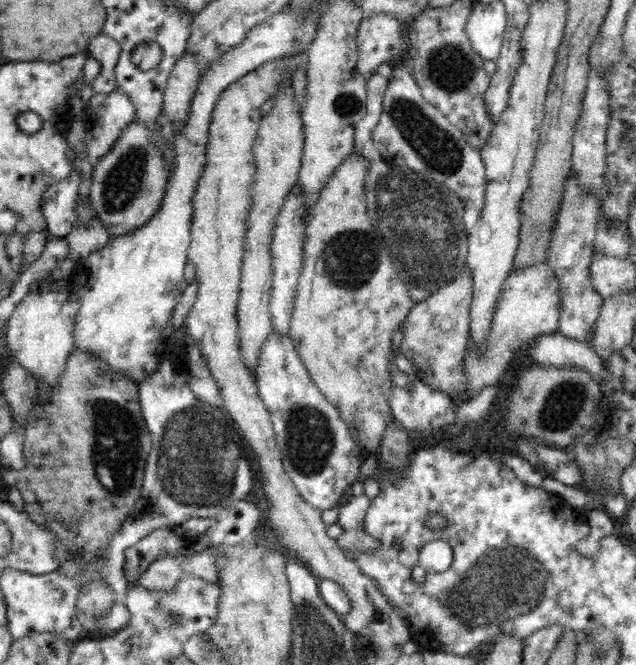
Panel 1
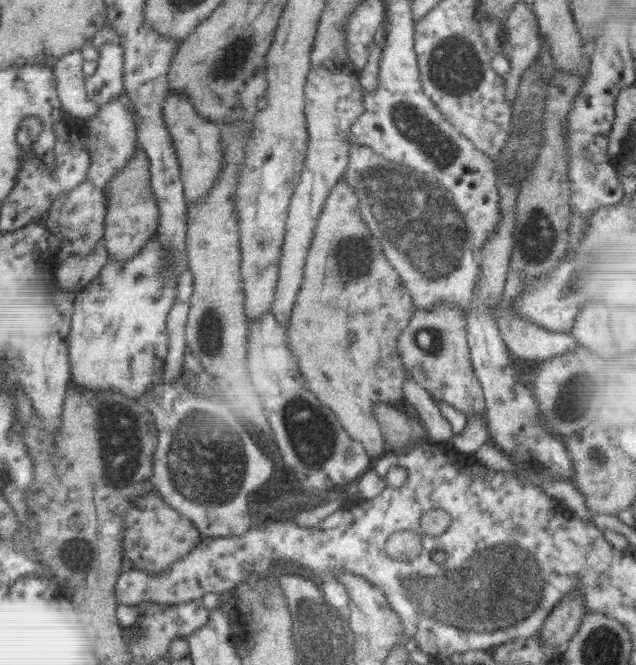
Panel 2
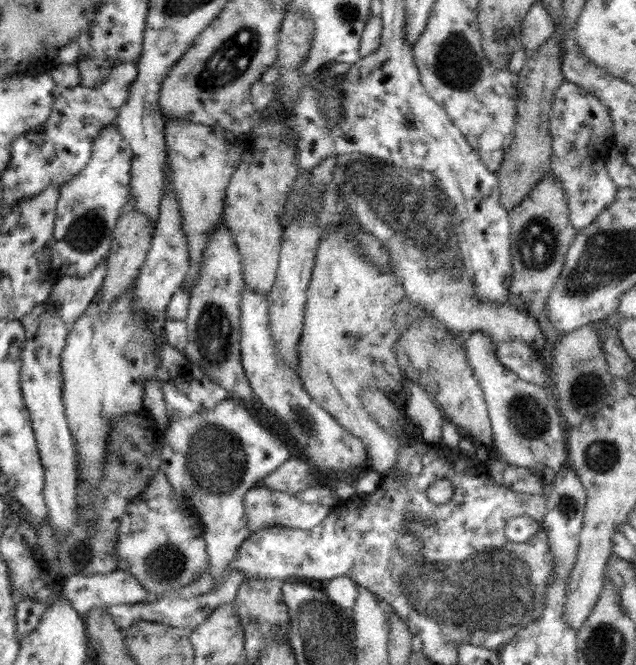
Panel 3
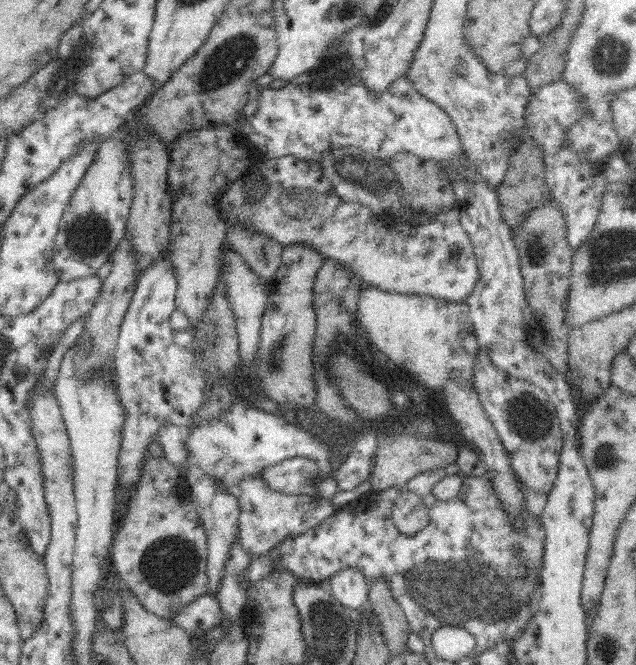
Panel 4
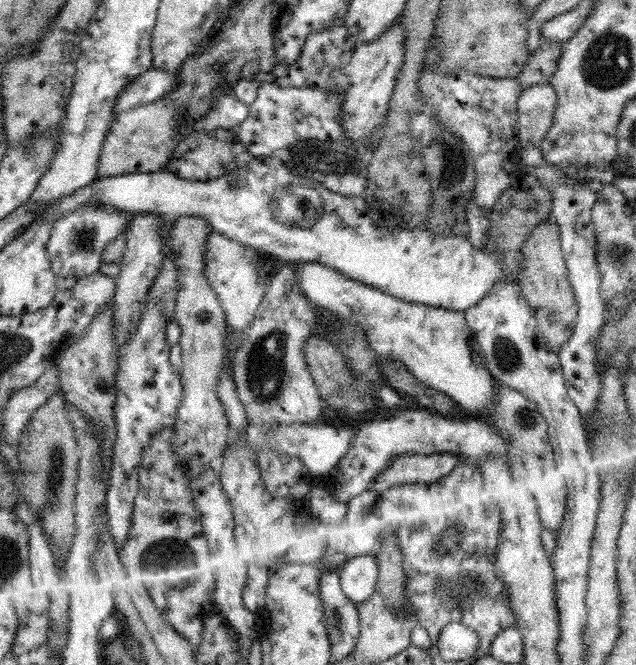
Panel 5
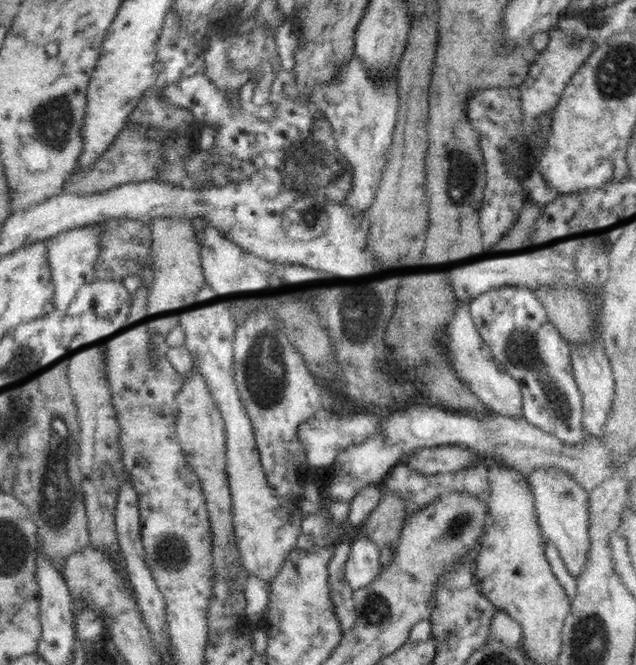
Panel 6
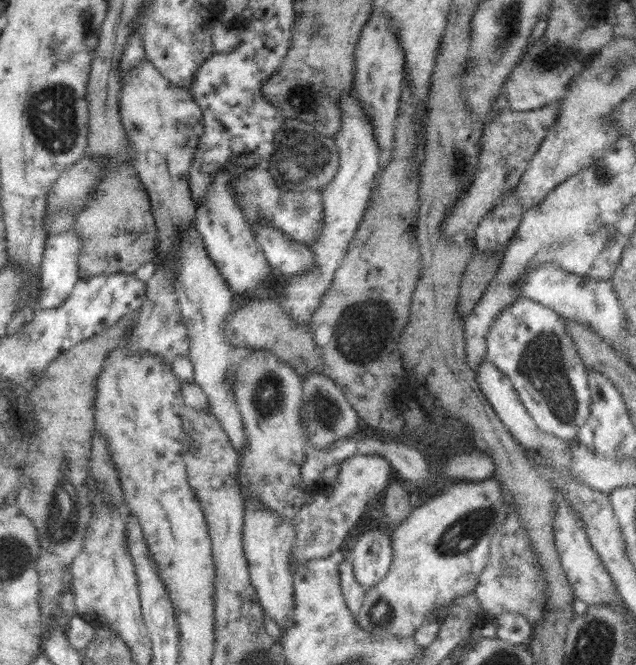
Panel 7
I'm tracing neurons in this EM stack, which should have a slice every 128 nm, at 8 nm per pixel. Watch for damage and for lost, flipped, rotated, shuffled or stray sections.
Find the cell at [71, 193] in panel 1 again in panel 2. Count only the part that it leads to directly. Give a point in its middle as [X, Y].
[37, 187]

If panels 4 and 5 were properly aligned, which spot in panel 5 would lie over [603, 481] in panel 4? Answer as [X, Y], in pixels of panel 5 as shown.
[607, 478]

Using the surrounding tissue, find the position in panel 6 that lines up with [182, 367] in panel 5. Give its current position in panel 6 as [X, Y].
[182, 353]

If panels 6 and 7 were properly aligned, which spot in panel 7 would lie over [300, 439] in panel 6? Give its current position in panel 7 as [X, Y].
[303, 450]

